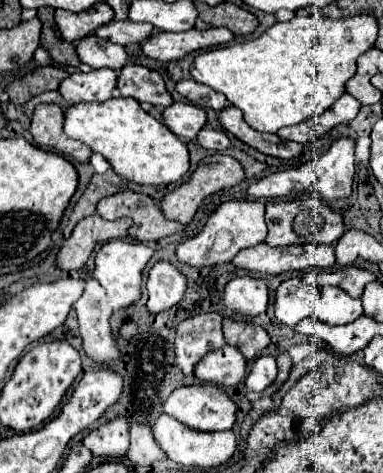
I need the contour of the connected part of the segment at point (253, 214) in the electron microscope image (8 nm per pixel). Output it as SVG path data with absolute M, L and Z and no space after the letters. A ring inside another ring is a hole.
M228 201L222 203L208 219L202 233L192 239L186 239L178 245L176 257L180 263L190 267L208 267L218 263L230 263L238 251L254 247L266 239L264 223L264 203L262 201Z

